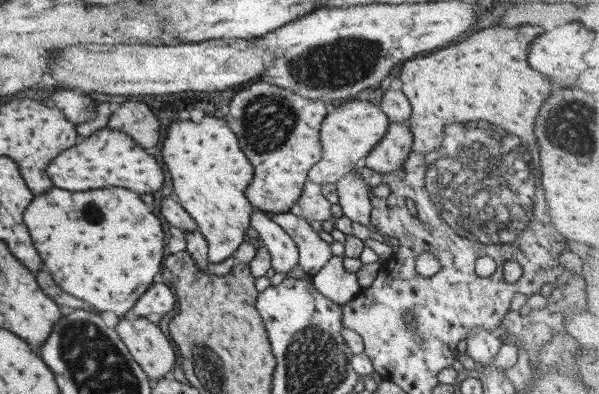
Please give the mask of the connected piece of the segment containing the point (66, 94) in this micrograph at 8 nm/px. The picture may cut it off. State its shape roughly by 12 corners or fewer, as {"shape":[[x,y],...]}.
{"shape":[[78,89],[48,93],[64,117],[74,124],[87,121],[96,101]]}

